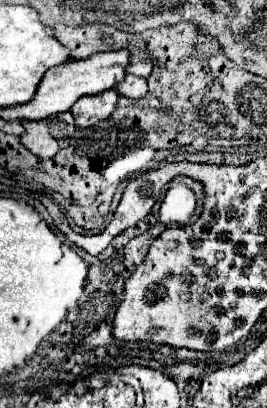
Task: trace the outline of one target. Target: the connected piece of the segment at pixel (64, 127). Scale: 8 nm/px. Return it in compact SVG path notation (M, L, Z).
M58 113L44 121L22 121L26 133L20 137L24 147L42 159L54 157L62 143L74 135L72 113Z

